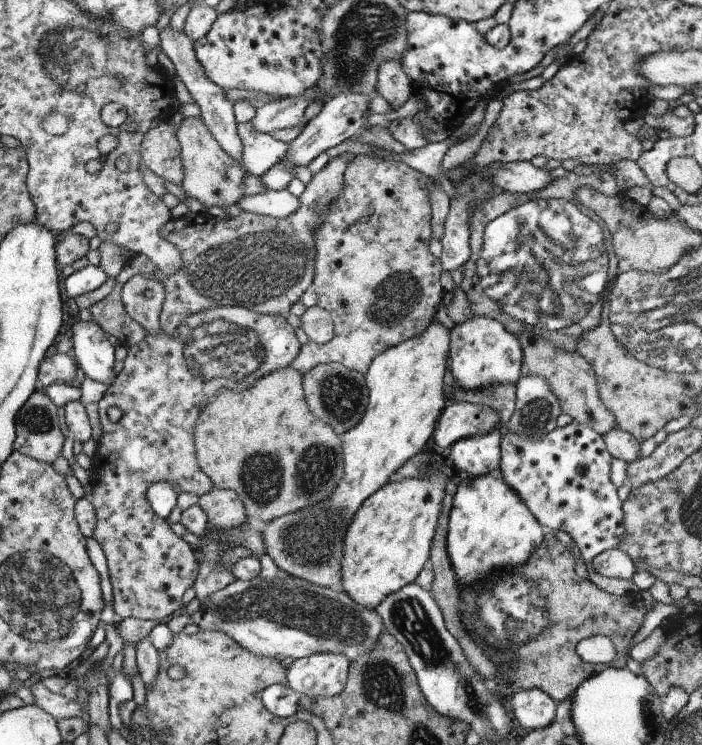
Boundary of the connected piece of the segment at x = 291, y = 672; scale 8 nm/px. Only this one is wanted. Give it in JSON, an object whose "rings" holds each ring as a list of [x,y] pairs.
{"rings":[[[316,653],[288,666],[288,684],[298,695],[321,699],[340,694],[348,682],[350,660],[343,654]]]}

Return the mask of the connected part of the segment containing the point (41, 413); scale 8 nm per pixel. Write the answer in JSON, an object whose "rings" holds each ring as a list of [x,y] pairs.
{"rings":[[[42,390],[34,391],[26,401],[17,417],[16,428],[14,451],[46,464],[52,464],[62,452],[64,436],[60,432],[58,408]]]}

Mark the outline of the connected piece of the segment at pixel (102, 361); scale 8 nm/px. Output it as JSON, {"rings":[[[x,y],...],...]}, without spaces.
{"rings":[[[94,320],[74,322],[69,332],[74,360],[88,378],[110,386],[116,378],[116,342]]]}

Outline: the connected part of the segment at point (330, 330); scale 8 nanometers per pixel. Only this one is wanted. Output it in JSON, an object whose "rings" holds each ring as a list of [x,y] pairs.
{"rings":[[[314,305],[307,308],[301,316],[302,330],[306,333],[310,344],[326,344],[335,335],[335,324],[330,312]]]}

